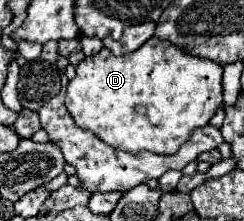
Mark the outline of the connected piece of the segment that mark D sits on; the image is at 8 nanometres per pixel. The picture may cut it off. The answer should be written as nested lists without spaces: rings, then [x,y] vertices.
[[[152,36],[138,50],[122,56],[114,56],[108,48],[102,48],[96,56],[84,58],[76,66],[76,78],[70,80],[66,92],[66,108],[74,122],[104,138],[110,146],[120,146],[132,154],[148,150],[154,154],[174,154],[192,130],[206,126],[222,102],[222,66],[200,56],[192,56],[168,40]]]

